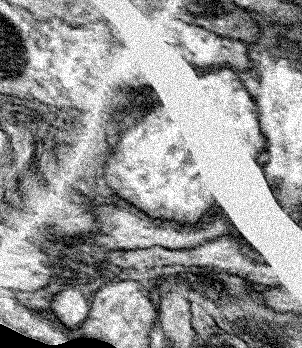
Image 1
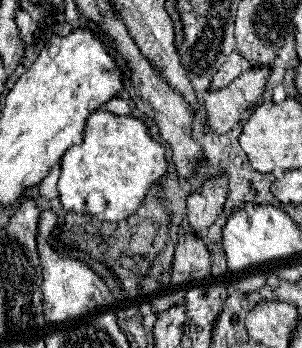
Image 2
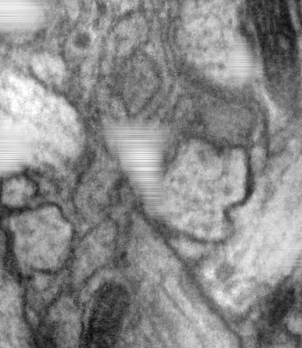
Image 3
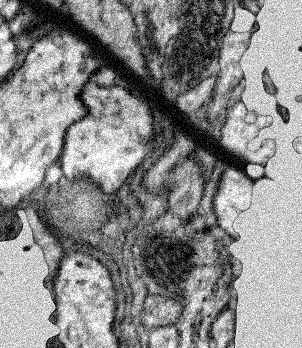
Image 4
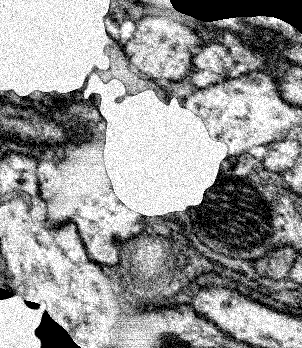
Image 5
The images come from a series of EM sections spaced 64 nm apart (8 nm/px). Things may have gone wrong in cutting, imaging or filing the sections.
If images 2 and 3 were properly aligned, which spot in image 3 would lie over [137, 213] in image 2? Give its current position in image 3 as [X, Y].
[166, 146]

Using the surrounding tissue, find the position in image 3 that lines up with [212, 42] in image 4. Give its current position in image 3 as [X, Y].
[94, 324]

